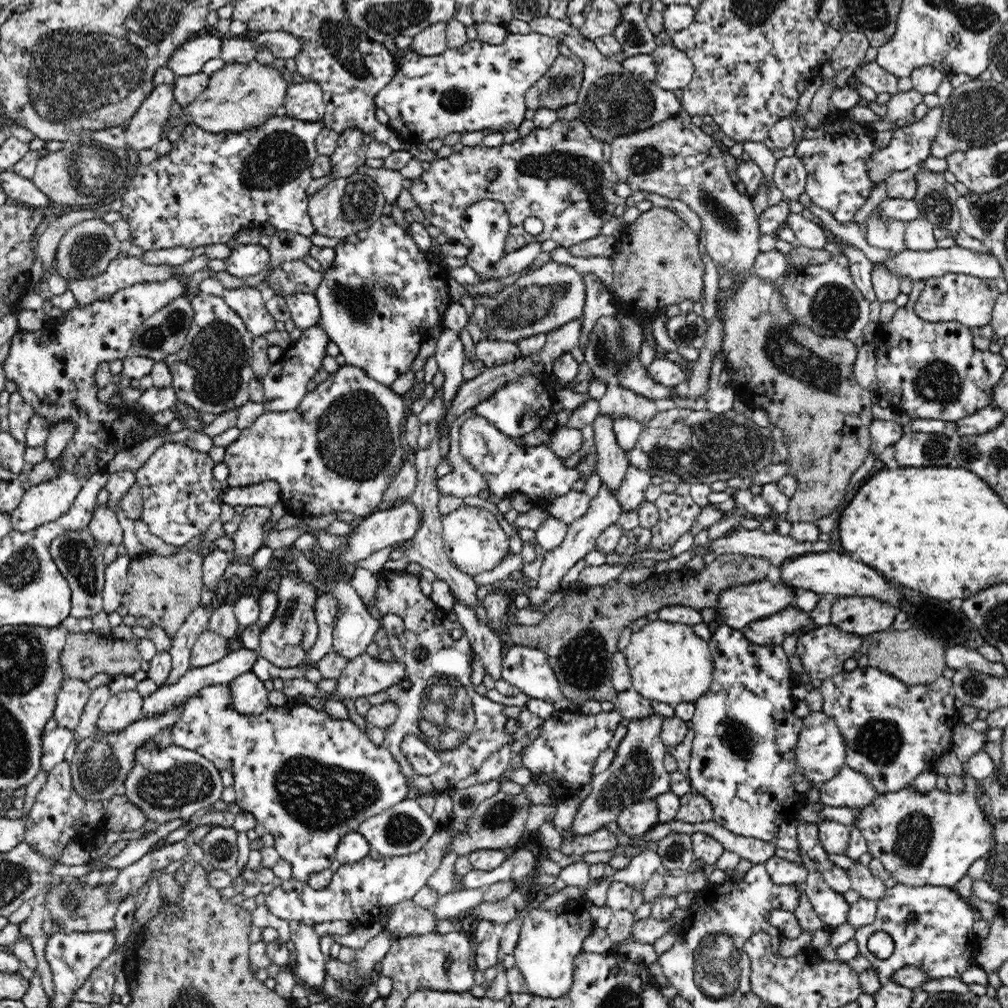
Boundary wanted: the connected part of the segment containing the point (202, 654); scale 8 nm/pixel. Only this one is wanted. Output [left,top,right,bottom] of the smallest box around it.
[190,630,229,667]

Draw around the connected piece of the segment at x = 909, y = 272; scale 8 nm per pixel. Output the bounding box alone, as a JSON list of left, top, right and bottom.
[883,246,1003,281]

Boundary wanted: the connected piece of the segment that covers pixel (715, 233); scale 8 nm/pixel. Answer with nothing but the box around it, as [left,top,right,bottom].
[610,109,761,274]

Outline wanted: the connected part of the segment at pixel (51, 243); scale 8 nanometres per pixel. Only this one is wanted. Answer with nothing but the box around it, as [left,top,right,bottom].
[37,205,108,269]

